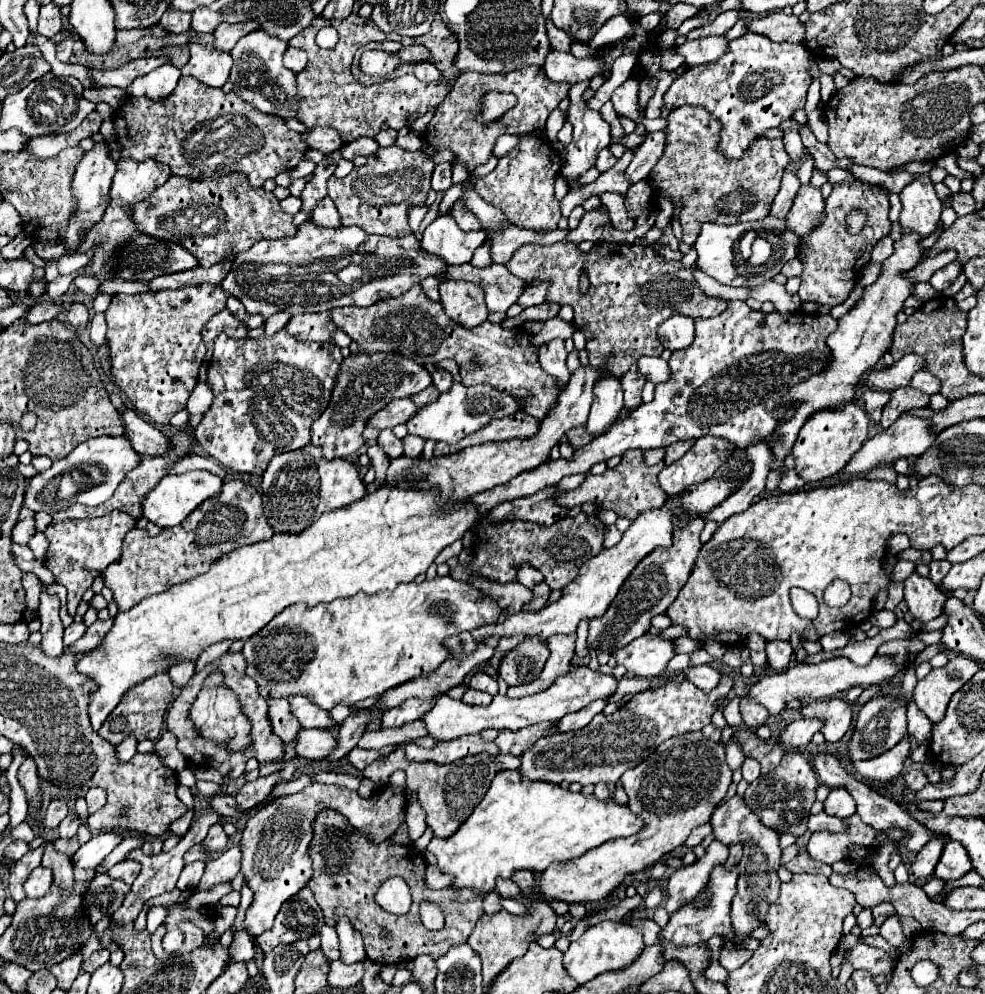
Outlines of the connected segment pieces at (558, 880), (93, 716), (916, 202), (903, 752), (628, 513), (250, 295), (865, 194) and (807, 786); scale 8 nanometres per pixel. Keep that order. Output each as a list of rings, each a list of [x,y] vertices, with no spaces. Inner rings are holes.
[[[700,731],[684,733],[680,737],[672,737],[672,739],[664,741],[646,761],[642,761],[638,767],[626,771],[624,777],[620,777],[620,785],[624,787],[624,791],[628,795],[630,811],[644,821],[642,831],[638,831],[632,837],[608,841],[608,843],[600,845],[598,849],[588,851],[584,857],[570,861],[568,865],[550,865],[540,875],[540,895],[542,895],[542,899],[546,899],[546,901],[560,899],[560,901],[566,901],[566,903],[584,903],[584,901],[600,901],[600,899],[608,897],[622,883],[622,879],[626,875],[642,871],[646,867],[652,867],[666,853],[670,853],[676,847],[682,847],[694,827],[708,823],[714,807],[724,799],[730,783],[732,783],[732,771],[730,771],[730,767],[724,759],[724,747],[720,743],[714,743],[706,737],[702,737]]]
[[[380,485],[376,491],[368,493],[366,497],[354,501],[352,505],[346,505],[346,507],[340,507],[340,509],[334,509],[334,511],[328,511],[324,513],[318,523],[314,523],[310,529],[304,529],[302,533],[276,533],[272,539],[268,541],[260,541],[256,545],[250,545],[250,547],[244,547],[244,549],[234,549],[232,553],[226,553],[224,557],[220,557],[220,561],[214,561],[212,567],[204,573],[204,575],[198,575],[194,577],[192,581],[184,581],[180,585],[172,585],[170,589],[166,589],[164,593],[158,593],[158,595],[150,595],[146,599],[142,599],[140,603],[136,603],[132,609],[128,611],[120,611],[116,617],[114,617],[114,623],[110,627],[110,631],[102,637],[102,643],[88,651],[86,657],[82,657],[78,663],[76,663],[76,669],[90,677],[94,683],[96,683],[96,689],[92,691],[90,695],[90,707],[88,707],[88,713],[90,713],[90,723],[92,727],[98,731],[100,725],[104,723],[104,719],[114,711],[114,707],[120,703],[122,695],[134,687],[136,683],[156,675],[156,673],[162,673],[162,671],[168,671],[172,665],[178,665],[178,663],[184,663],[184,661],[196,661],[204,649],[208,649],[210,645],[214,643],[220,643],[220,641],[246,641],[250,639],[252,635],[256,635],[264,625],[268,625],[268,621],[272,621],[282,609],[286,609],[288,605],[294,605],[294,603],[304,603],[308,607],[314,607],[318,603],[328,603],[328,601],[334,601],[338,597],[352,597],[356,595],[358,591],[364,591],[364,593],[378,593],[378,591],[386,591],[386,589],[394,589],[398,583],[410,583],[414,581],[416,575],[420,573],[426,573],[428,565],[436,559],[436,555],[450,543],[458,541],[464,537],[464,533],[478,521],[478,507],[472,503],[472,501],[446,501],[446,503],[440,503],[440,489],[402,489],[402,487],[392,487],[392,485]]]
[[[920,175],[910,185],[906,185],[900,193],[900,201],[902,211],[898,223],[902,231],[916,231],[922,237],[936,233],[942,203],[936,197],[936,191],[926,175]]]
[[[904,737],[900,745],[896,745],[896,749],[890,749],[888,753],[882,753],[880,757],[874,757],[872,761],[856,761],[854,773],[862,781],[890,783],[894,777],[900,775],[908,753],[910,753],[910,741]]]
[[[678,441],[676,445],[668,445],[666,455],[658,465],[646,465],[642,449],[628,449],[628,453],[622,455],[622,461],[618,467],[608,469],[602,475],[588,475],[584,479],[584,483],[580,487],[576,487],[574,491],[562,491],[562,493],[556,491],[554,493],[556,503],[564,509],[580,507],[584,503],[594,503],[594,505],[600,505],[602,509],[612,509],[620,517],[628,517],[628,519],[636,519],[638,515],[642,515],[648,509],[660,509],[664,505],[664,501],[668,499],[668,495],[658,487],[656,475],[662,469],[662,465],[670,465],[672,461],[678,461],[692,445],[694,445],[694,441]]]
[[[312,221],[302,223],[298,233],[288,239],[276,241],[258,241],[248,251],[242,251],[234,257],[232,269],[226,279],[220,283],[228,295],[242,301],[242,305],[250,313],[260,313],[270,317],[276,311],[290,311],[290,315],[298,313],[322,313],[332,307],[368,307],[384,297],[396,297],[408,291],[410,287],[418,285],[426,277],[436,277],[444,281],[448,263],[440,257],[424,251],[420,247],[420,239],[412,233],[406,237],[382,237],[382,235],[368,235],[360,227],[342,227],[342,229],[320,229]]]
[[[862,181],[834,185],[832,195],[826,199],[826,219],[812,237],[804,239],[800,245],[800,261],[804,265],[802,271],[802,285],[798,295],[802,301],[816,301],[820,305],[840,305],[848,299],[860,269],[870,261],[872,247],[890,233],[890,219],[888,219],[888,197],[886,195],[872,195],[872,191]],[[852,209],[866,209],[868,221],[866,227],[858,235],[846,233],[846,213]]]
[[[788,751],[772,773],[760,775],[754,783],[748,785],[744,793],[744,803],[760,817],[764,825],[776,827],[780,829],[780,833],[792,833],[800,837],[802,833],[806,833],[810,807],[816,801],[816,787],[818,787],[818,777],[810,761],[802,753]]]

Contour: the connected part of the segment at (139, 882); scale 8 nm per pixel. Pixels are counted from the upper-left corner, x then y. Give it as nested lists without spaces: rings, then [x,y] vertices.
[[[204,813],[204,815],[200,815],[200,817],[192,823],[192,829],[180,839],[180,843],[178,843],[174,849],[170,849],[168,853],[158,853],[158,855],[148,857],[148,855],[142,853],[141,849],[134,849],[134,851],[127,856],[127,860],[138,861],[140,865],[142,865],[142,871],[140,871],[140,875],[136,877],[136,881],[132,883],[132,891],[130,891],[130,895],[126,897],[126,901],[122,903],[122,907],[112,915],[112,921],[110,921],[108,929],[102,933],[102,937],[100,937],[100,945],[102,945],[102,947],[108,947],[108,945],[112,943],[112,933],[114,933],[112,927],[114,927],[116,923],[120,923],[120,925],[128,925],[130,921],[134,921],[134,919],[138,917],[138,913],[142,911],[142,907],[144,907],[146,901],[150,901],[152,897],[162,895],[162,893],[166,893],[166,891],[172,891],[172,889],[176,887],[178,875],[180,875],[182,867],[184,867],[184,863],[182,863],[182,855],[184,855],[192,845],[204,841],[206,833],[200,835],[200,829],[208,829],[208,827],[212,827],[212,825],[218,823],[218,821],[220,821],[220,815],[218,815],[218,813]]]

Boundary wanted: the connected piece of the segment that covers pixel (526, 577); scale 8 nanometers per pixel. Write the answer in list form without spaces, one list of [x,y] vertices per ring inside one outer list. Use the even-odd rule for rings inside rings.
[[[530,563],[520,565],[520,569],[518,569],[516,577],[518,577],[518,581],[520,581],[522,585],[526,585],[528,589],[532,589],[536,583],[540,583],[540,581],[542,581],[542,573],[540,573],[536,567],[532,567]]]

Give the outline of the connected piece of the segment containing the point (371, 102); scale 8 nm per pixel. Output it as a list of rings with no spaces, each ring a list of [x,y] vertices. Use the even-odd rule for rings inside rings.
[[[352,13],[350,17],[346,17],[342,21],[328,21],[326,17],[314,17],[312,25],[308,29],[304,29],[304,33],[300,33],[292,41],[288,41],[288,45],[302,47],[308,53],[308,67],[296,75],[296,87],[298,87],[296,119],[308,128],[332,127],[340,133],[344,143],[352,143],[358,137],[376,137],[380,131],[386,131],[386,129],[398,131],[404,127],[410,128],[416,117],[423,115],[428,109],[440,105],[440,101],[444,101],[444,97],[448,95],[450,79],[456,77],[456,73],[460,73],[452,65],[452,61],[458,53],[458,41],[456,41],[456,35],[446,27],[442,17],[436,15],[430,31],[422,37],[400,37],[398,35],[398,39],[396,39],[402,45],[418,43],[418,45],[424,45],[426,49],[430,49],[430,55],[432,55],[430,61],[442,71],[440,83],[420,83],[412,75],[404,75],[400,79],[384,81],[384,83],[372,85],[372,87],[362,87],[358,81],[354,81],[350,67],[352,67],[352,57],[354,57],[356,49],[364,47],[370,41],[386,41],[386,39],[388,39],[388,35],[376,27],[372,17],[360,17],[358,13]],[[326,25],[336,25],[336,31],[340,35],[334,49],[320,49],[314,41],[318,29],[322,29]]]

